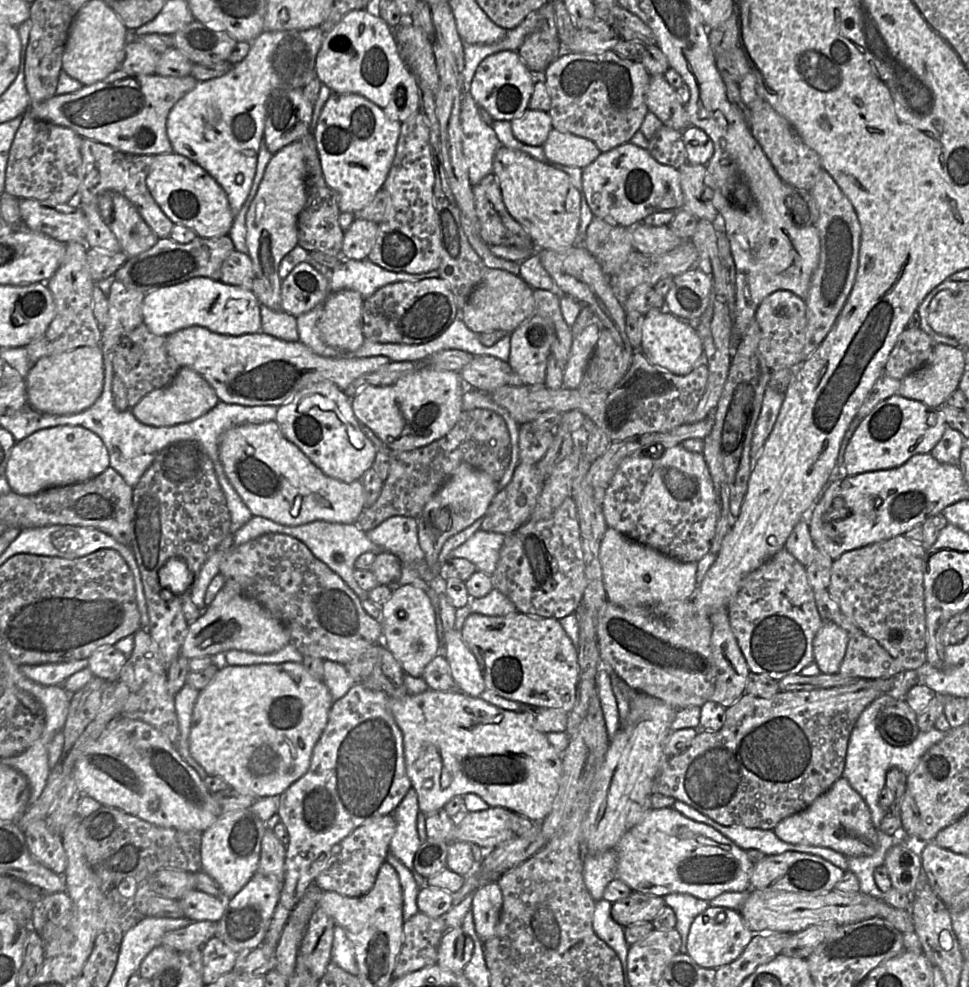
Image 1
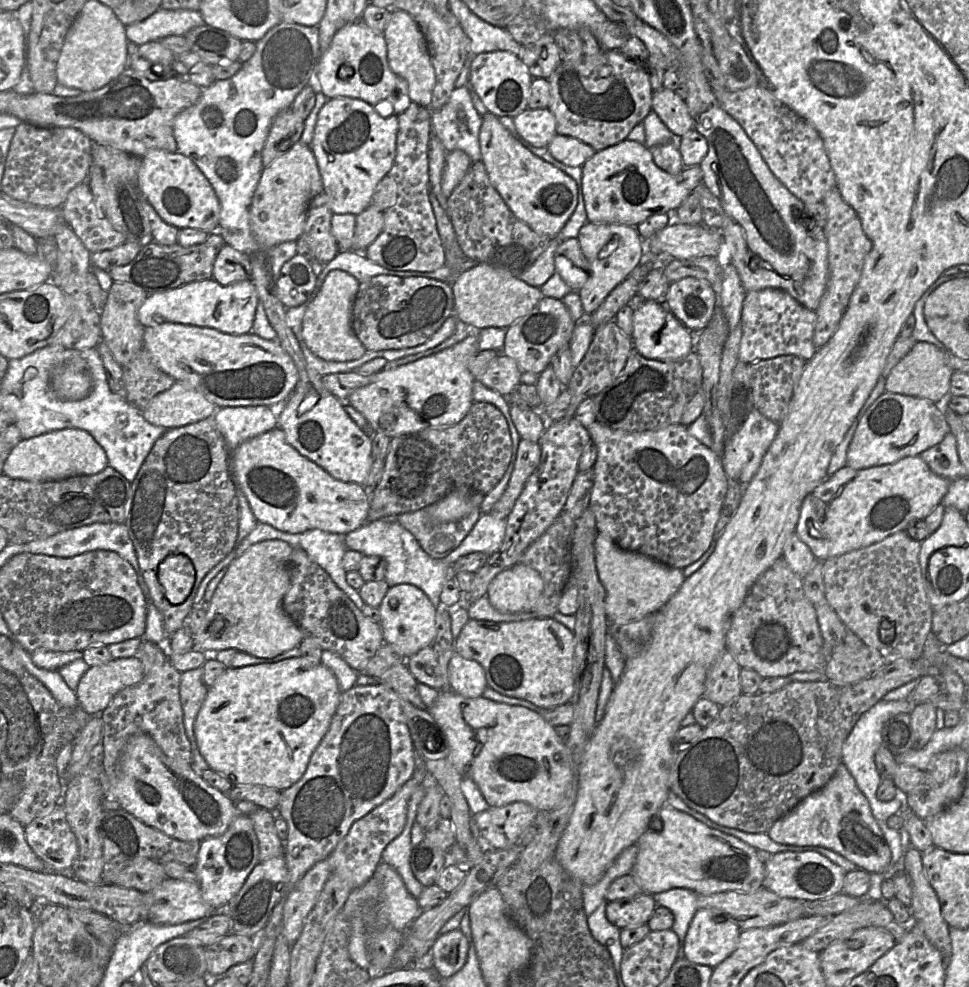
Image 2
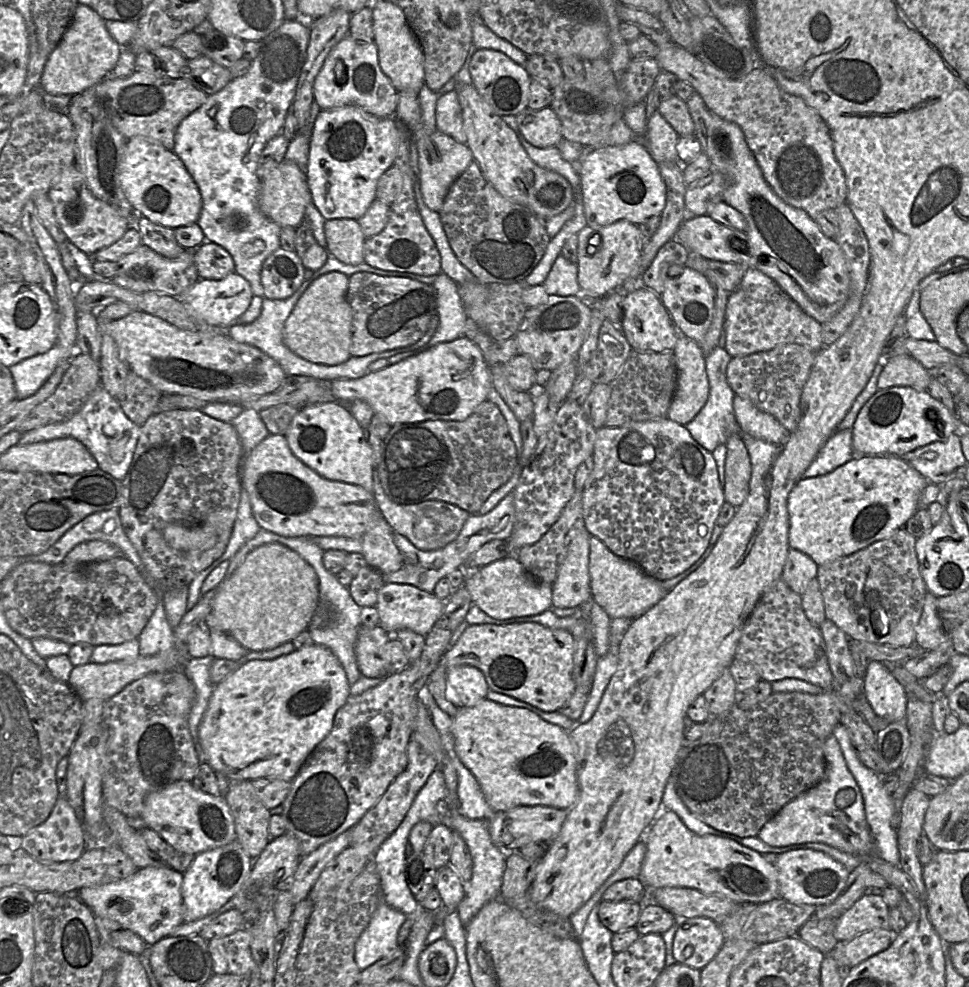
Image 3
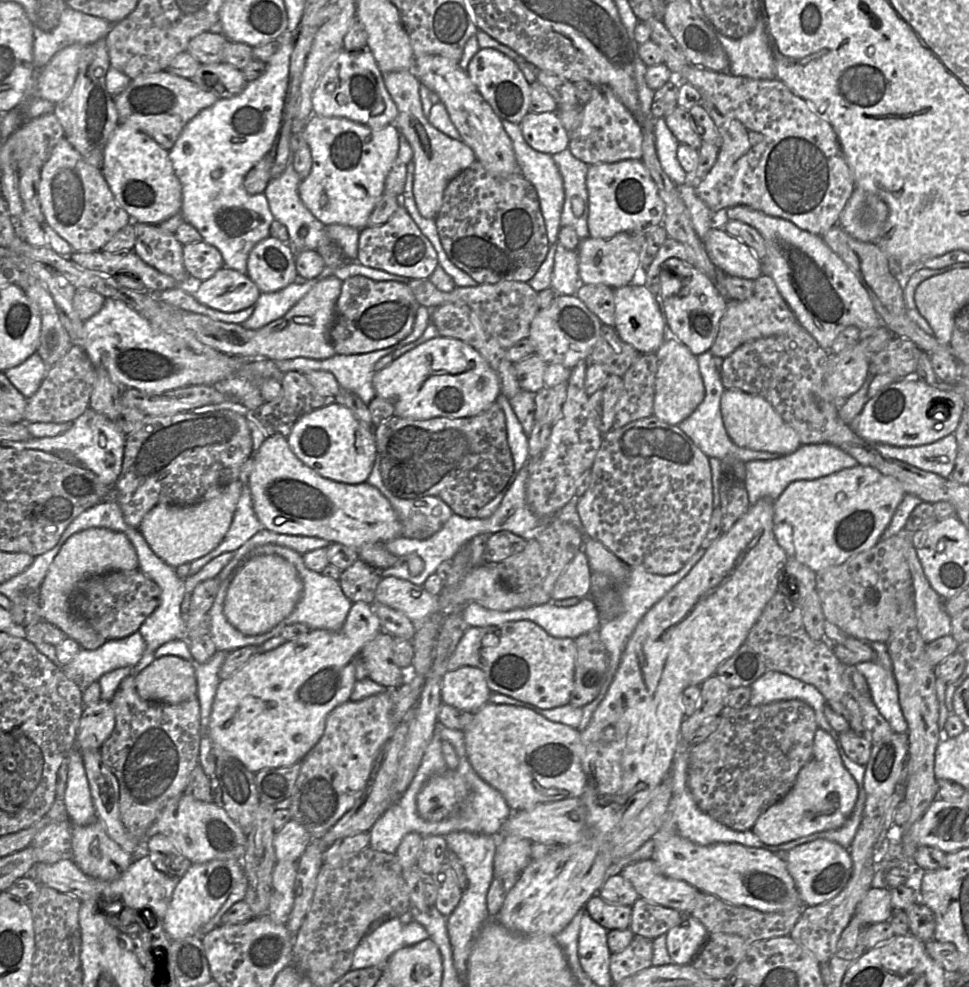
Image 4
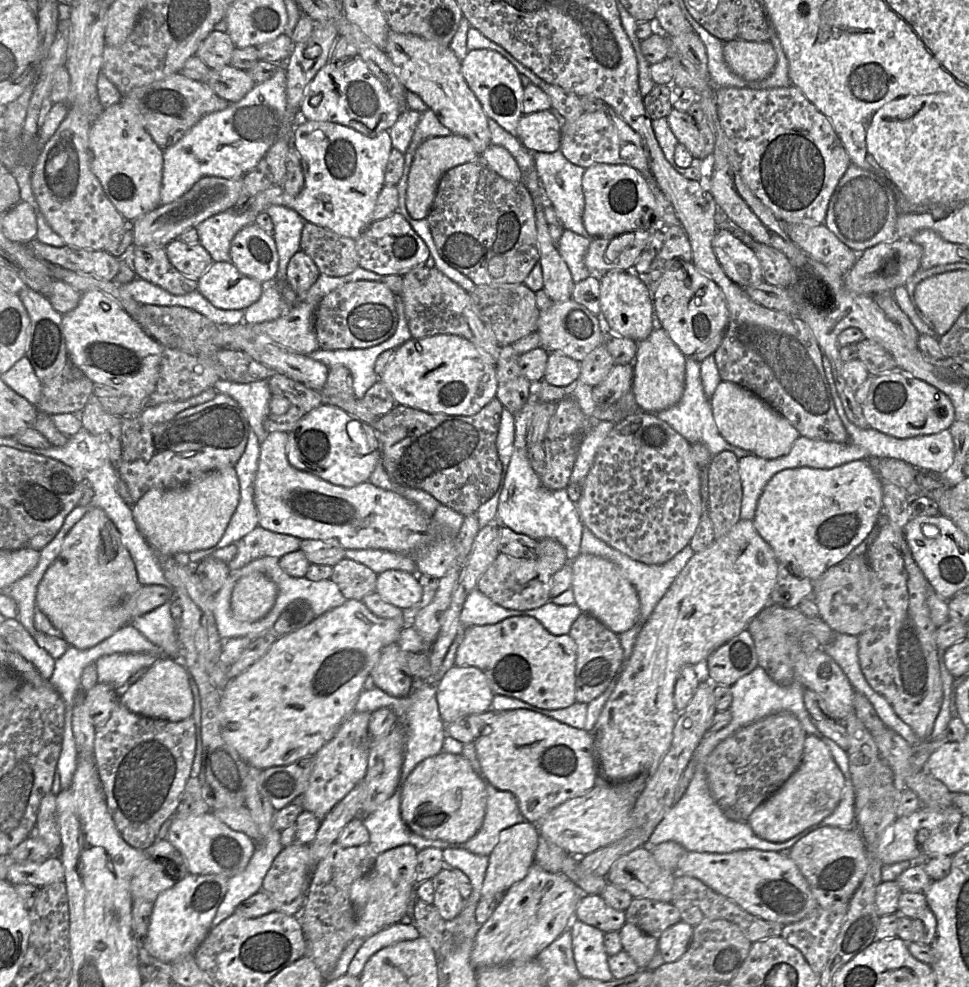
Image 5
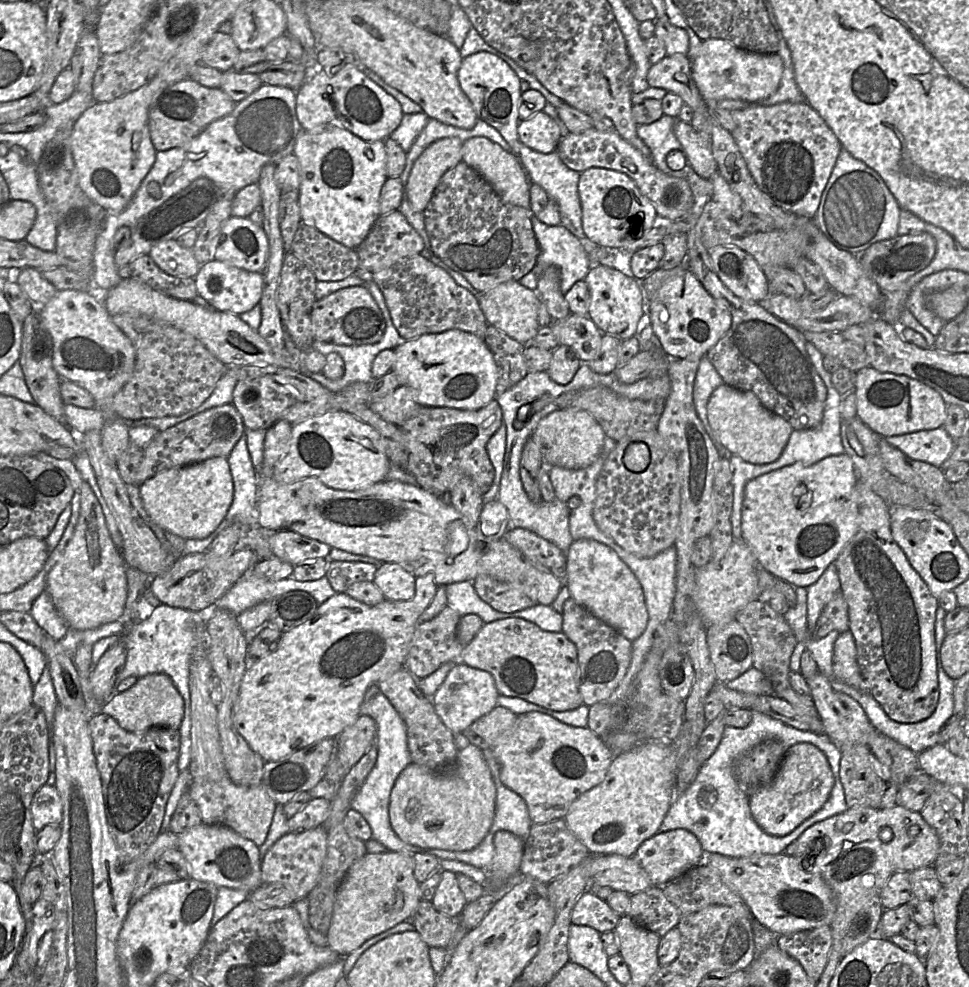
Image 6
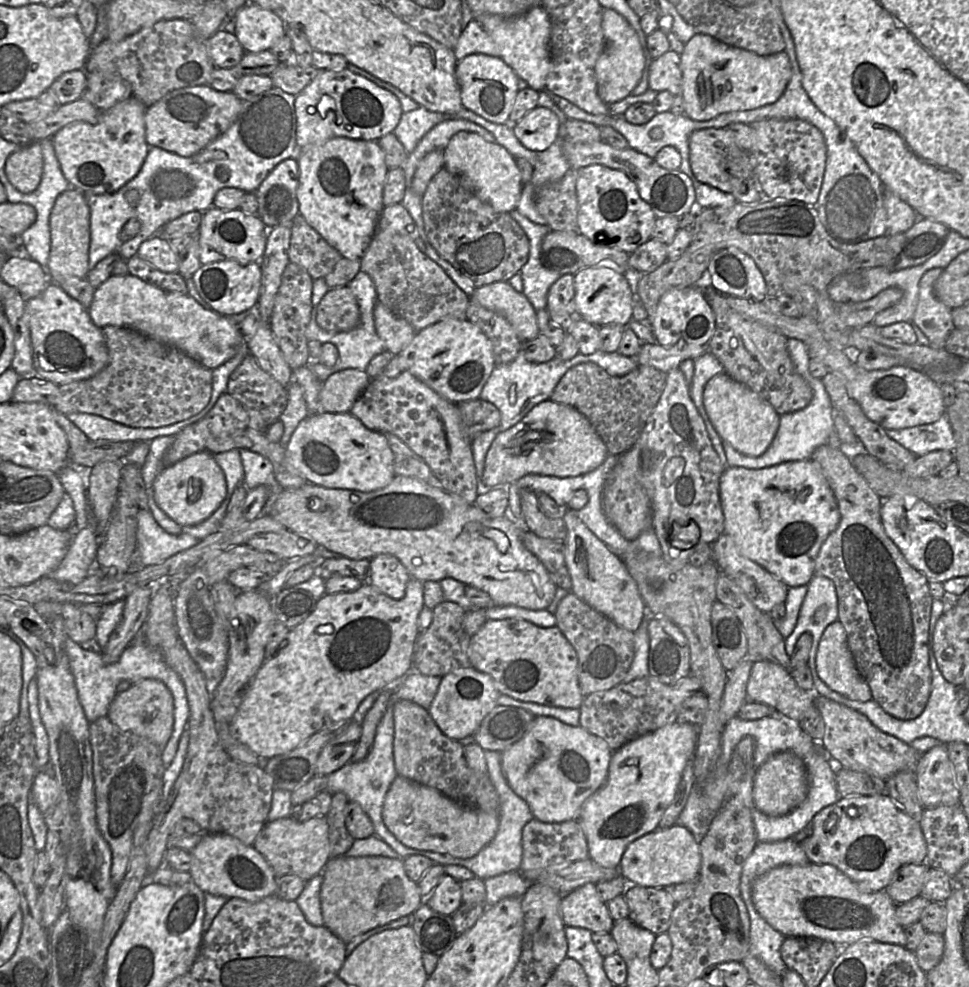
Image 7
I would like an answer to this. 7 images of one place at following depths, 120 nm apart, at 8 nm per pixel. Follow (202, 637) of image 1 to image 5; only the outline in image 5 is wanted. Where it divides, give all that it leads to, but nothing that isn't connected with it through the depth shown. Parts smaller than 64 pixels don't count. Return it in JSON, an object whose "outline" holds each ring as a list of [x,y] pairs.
{"outline":[[[254,572],[240,578],[231,595],[234,617],[243,622],[254,622],[263,618],[273,608],[277,592],[276,584],[262,573]]]}

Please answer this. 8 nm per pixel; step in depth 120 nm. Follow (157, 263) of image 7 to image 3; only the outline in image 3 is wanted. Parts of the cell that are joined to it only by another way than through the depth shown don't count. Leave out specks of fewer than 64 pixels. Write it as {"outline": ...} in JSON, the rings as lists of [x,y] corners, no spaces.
{"outline":[[[205,236],[205,241],[200,246],[198,246],[197,248],[195,248],[193,250],[194,250],[194,260],[195,260],[195,264],[196,264],[200,279],[219,280],[219,279],[226,277],[228,274],[235,272],[235,263],[234,263],[234,259],[233,259],[232,255],[225,248],[220,246],[219,244],[216,244],[211,241],[206,241],[206,236]]]}

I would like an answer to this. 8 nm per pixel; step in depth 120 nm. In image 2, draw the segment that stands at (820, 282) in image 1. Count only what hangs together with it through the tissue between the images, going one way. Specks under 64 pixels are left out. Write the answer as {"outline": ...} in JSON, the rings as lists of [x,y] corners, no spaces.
{"outline":[[[837,187],[830,189],[822,203],[827,210],[827,222],[823,227],[828,245],[828,280],[816,311],[813,343],[818,348],[824,346],[837,329],[850,298],[858,285],[866,256],[872,243],[862,229],[855,210],[845,202]]]}

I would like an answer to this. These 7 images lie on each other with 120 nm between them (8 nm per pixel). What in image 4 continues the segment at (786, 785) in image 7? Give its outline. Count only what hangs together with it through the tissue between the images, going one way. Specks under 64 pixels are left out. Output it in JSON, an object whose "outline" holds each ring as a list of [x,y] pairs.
{"outline":[[[818,728],[813,738],[811,760],[800,769],[789,792],[768,807],[750,831],[764,844],[776,846],[815,832],[840,828],[850,817],[858,792],[858,785],[844,766],[836,741]]]}

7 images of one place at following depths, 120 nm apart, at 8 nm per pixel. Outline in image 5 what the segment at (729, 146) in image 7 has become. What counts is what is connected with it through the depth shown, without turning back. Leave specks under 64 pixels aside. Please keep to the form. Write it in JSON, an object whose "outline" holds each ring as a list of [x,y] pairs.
{"outline":[[[676,109],[669,113],[667,119],[678,143],[687,148],[694,160],[701,160],[703,144],[694,119],[687,112]]]}

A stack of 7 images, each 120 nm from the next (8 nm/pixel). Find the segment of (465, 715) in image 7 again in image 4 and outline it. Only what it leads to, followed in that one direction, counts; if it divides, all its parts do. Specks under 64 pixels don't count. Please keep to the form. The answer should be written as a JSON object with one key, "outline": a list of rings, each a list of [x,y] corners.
{"outline":[[[477,667],[458,668],[441,680],[442,703],[462,711],[475,712],[488,703],[490,693],[484,673]]]}

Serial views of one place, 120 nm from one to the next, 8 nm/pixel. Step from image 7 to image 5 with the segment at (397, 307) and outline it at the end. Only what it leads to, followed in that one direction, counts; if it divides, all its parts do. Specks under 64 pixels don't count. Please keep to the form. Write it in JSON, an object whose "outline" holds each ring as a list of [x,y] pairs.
{"outline":[[[426,264],[411,269],[401,277],[402,290],[400,298],[413,339],[438,334],[458,335],[473,343],[493,363],[496,363],[501,346],[477,315],[467,291],[445,276],[436,267],[429,267]]]}

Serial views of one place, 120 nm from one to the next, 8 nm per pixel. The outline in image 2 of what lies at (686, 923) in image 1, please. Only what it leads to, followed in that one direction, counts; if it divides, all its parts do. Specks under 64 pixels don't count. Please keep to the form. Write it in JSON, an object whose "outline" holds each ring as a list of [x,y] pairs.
{"outline":[[[673,888],[652,895],[658,906],[665,907],[674,916],[672,931],[679,939],[677,959],[684,958],[684,939],[695,913],[699,910],[695,892],[684,888]]]}

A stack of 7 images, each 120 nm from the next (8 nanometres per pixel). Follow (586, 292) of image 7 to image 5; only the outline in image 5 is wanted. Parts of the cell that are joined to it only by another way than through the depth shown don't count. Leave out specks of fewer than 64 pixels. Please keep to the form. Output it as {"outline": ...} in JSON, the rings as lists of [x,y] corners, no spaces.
{"outline":[[[609,271],[599,275],[601,315],[613,334],[636,342],[645,339],[653,327],[653,289],[649,289],[638,277],[625,271]]]}

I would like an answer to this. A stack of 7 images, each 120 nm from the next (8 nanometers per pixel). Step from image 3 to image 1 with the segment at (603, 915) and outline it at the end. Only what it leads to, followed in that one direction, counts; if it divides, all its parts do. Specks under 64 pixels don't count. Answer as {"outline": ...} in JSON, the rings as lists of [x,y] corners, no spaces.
{"outline":[[[632,891],[626,898],[612,903],[611,917],[622,927],[652,922],[665,907],[663,897]]]}

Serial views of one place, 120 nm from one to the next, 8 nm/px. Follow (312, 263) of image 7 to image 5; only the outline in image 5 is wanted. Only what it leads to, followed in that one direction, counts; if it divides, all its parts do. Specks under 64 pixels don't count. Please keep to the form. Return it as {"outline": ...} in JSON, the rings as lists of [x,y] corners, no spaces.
{"outline":[[[311,222],[303,226],[300,250],[327,276],[346,276],[359,267],[355,240]]]}

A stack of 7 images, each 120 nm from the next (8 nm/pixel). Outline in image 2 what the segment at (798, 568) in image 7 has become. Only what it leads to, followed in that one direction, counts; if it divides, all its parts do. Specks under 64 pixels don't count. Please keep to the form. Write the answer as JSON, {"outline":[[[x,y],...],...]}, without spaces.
{"outline":[[[919,455],[865,469],[853,469],[846,465],[827,477],[805,497],[794,532],[810,548],[817,560],[825,561],[903,531],[912,521],[924,520],[942,502],[950,483],[950,480],[935,474]]]}

